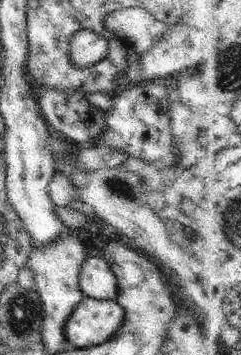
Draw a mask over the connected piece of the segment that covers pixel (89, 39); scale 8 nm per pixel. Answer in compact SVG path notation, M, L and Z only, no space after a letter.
M90 30L74 32L68 44L68 60L72 69L86 68L106 57L109 43Z

